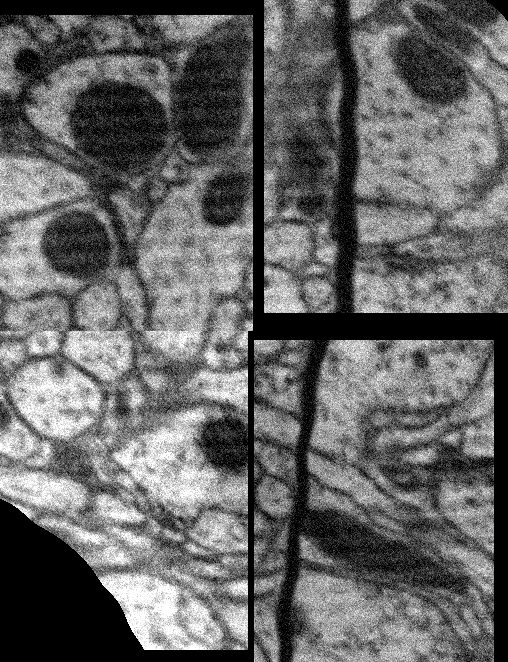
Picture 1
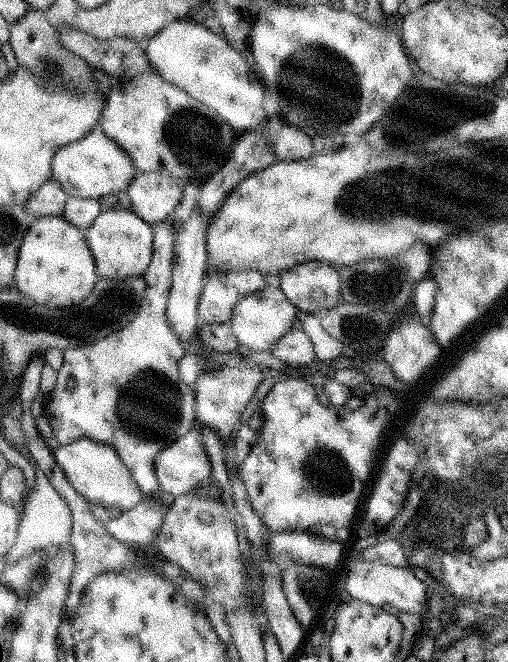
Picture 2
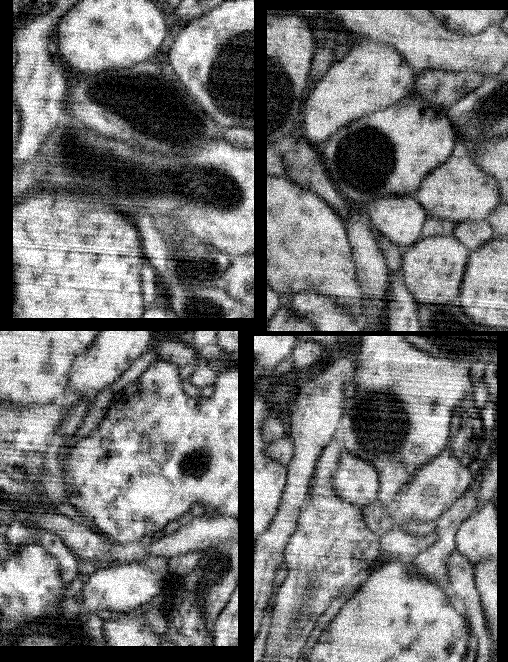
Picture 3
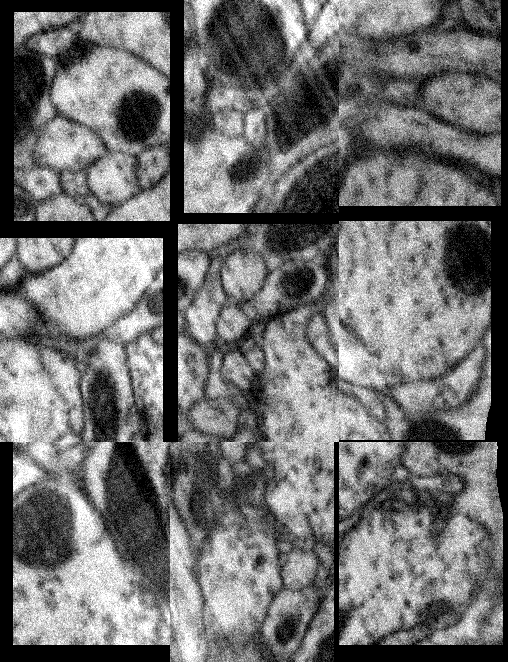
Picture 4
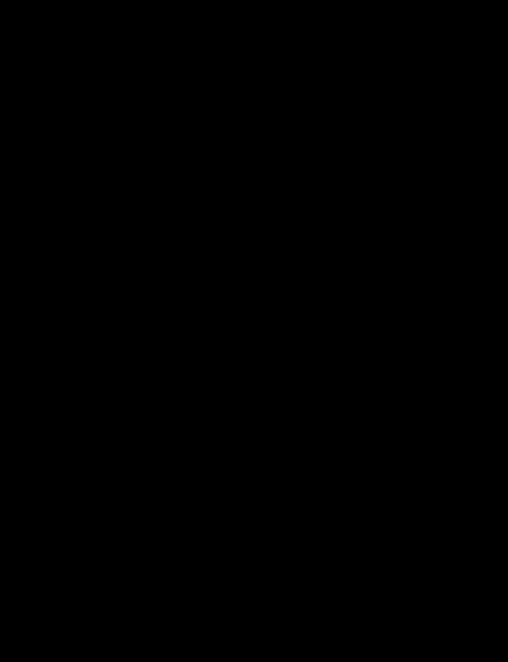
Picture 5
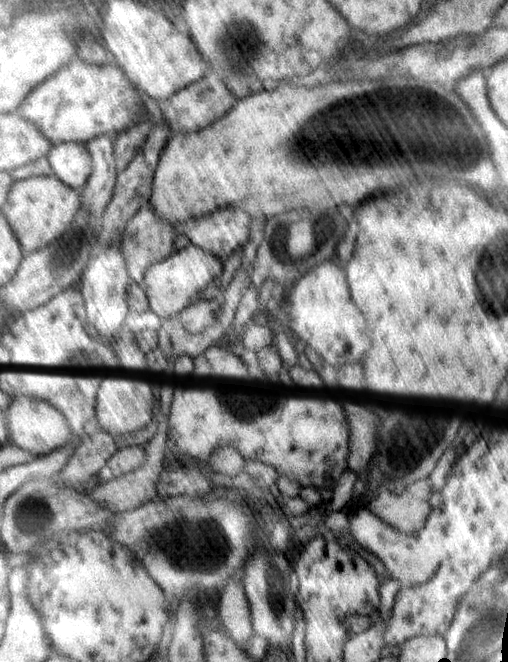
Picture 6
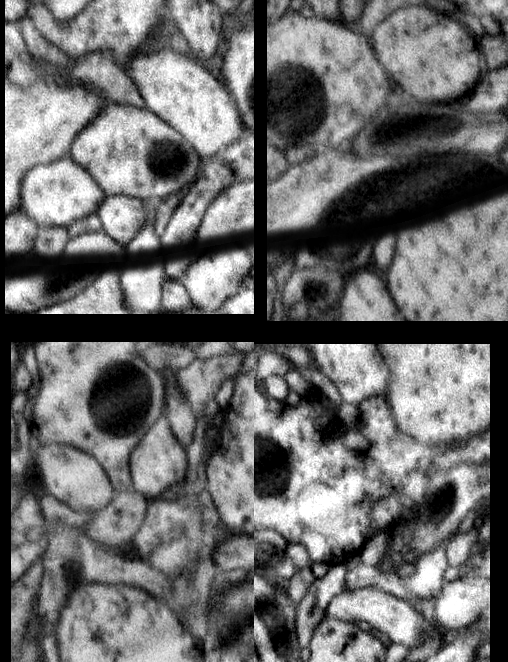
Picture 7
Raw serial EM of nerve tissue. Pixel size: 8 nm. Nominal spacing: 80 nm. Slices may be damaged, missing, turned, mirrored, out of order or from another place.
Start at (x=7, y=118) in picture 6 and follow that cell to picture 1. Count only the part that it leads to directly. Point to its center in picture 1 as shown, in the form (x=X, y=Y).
(x=34, y=327)

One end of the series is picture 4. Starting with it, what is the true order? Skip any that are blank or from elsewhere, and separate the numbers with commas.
4, 1, 3, 2, 7, 6

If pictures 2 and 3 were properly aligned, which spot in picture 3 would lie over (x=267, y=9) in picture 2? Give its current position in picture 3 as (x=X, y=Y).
(x=296, y=28)

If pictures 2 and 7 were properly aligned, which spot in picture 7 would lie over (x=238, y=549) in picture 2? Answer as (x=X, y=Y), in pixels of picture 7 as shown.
(x=211, y=550)

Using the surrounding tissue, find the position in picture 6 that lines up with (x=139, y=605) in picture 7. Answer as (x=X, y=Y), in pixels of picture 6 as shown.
(x=98, y=540)

